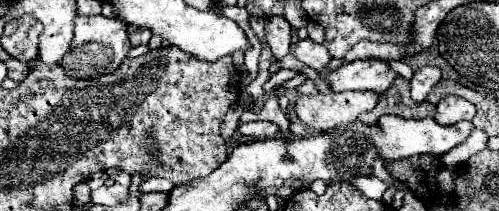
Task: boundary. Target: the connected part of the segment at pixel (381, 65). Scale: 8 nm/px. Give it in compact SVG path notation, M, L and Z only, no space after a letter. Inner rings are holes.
M354 60L342 64L338 70L328 74L332 92L344 90L376 90L386 92L396 80L396 72L390 68L388 60Z

